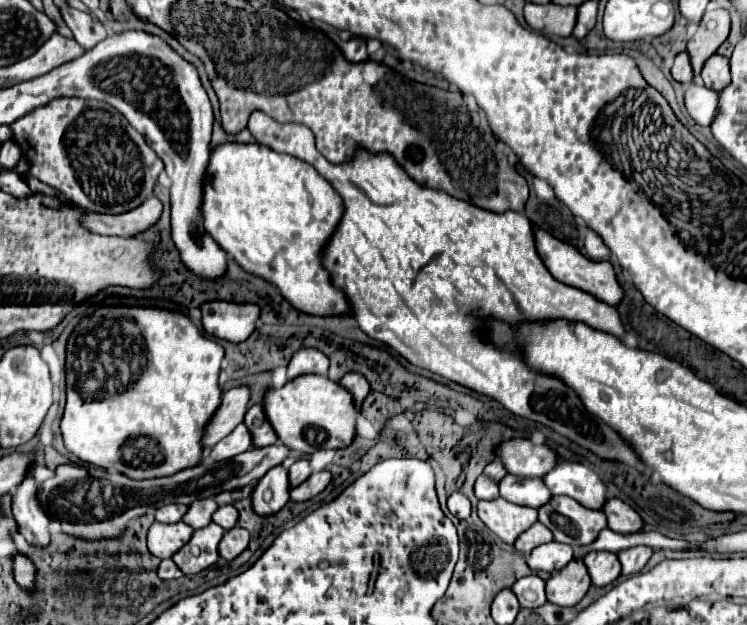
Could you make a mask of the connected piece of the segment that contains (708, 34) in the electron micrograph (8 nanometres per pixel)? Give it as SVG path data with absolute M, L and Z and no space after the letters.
M729 9L705 11L697 33L687 43L687 53L691 57L691 65L693 65L695 77L699 77L703 63L727 39L729 29L731 29L731 13L729 13Z

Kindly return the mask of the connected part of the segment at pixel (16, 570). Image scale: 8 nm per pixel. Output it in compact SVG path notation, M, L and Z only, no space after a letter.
M13 551L13 577L17 581L17 585L29 593L35 591L35 571L37 567L33 565L33 561L23 555L23 553L17 553Z

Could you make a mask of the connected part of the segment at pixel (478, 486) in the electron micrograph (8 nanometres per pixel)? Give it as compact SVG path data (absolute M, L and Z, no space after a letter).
M481 475L475 483L475 495L477 495L477 499L497 499L499 497L497 481L493 481L487 475Z

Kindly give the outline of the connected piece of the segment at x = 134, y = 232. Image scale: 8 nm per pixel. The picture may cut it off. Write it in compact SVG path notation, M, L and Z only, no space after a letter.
M157 197L147 199L141 207L127 211L125 215L101 215L93 211L85 211L83 223L103 235L123 235L123 237L137 237L149 231L161 217L163 205Z

